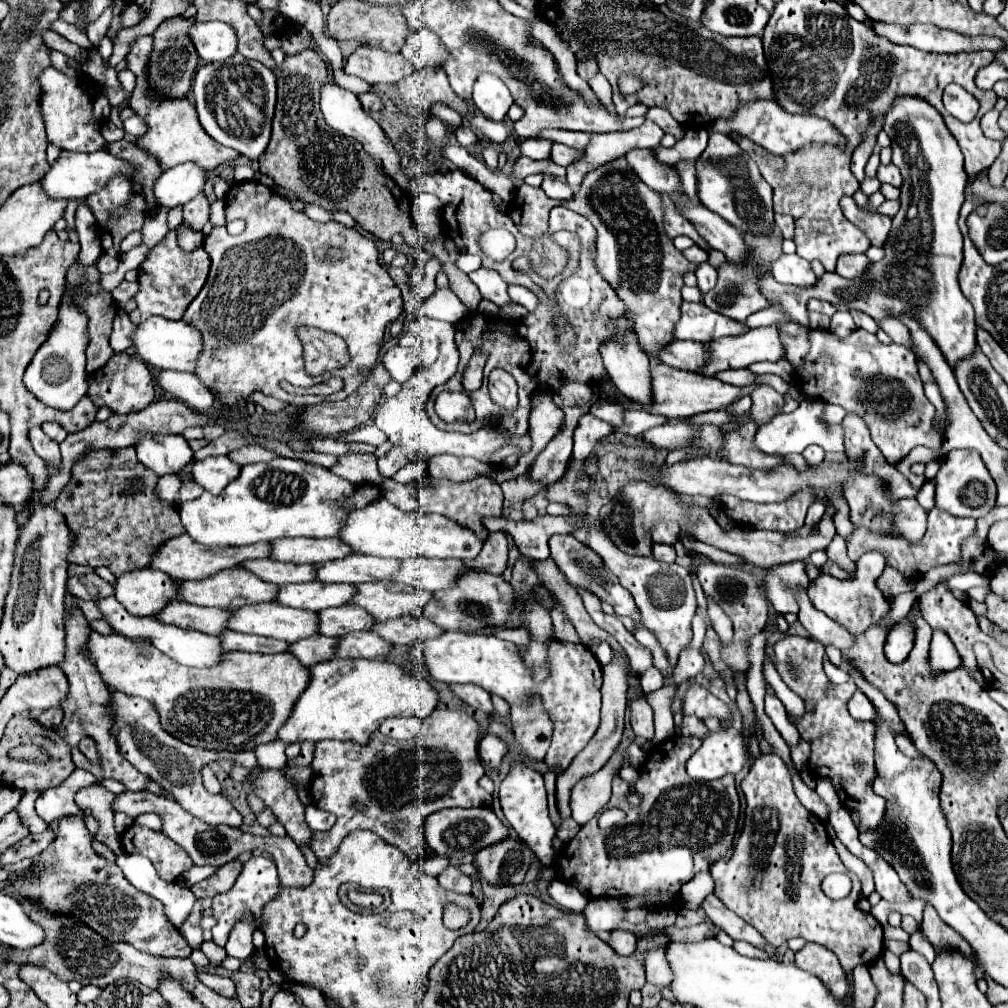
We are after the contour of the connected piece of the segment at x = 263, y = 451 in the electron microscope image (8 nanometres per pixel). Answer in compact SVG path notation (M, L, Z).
M250 446L250 448L240 448L240 450L232 452L232 456L228 456L228 458L240 466L246 466L246 464L256 464L256 462L270 462L270 460L278 458L278 454L264 446Z

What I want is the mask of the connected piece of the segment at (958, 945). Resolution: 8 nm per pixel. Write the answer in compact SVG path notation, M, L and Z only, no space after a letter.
M931 904L925 906L922 930L924 930L924 934L928 936L928 940L932 942L932 946L934 946L936 950L940 950L940 948L944 948L944 946L948 946L948 948L954 946L954 948L960 950L962 954L966 954L966 956L970 956L972 960L976 960L976 956L972 954L972 950L970 950L970 946L966 944L966 940L940 919Z

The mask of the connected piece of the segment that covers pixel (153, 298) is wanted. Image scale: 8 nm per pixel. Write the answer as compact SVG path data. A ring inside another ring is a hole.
M170 230L166 238L152 248L148 258L142 262L138 270L138 284L140 292L134 296L136 310L130 312L130 320L140 324L148 320L150 316L162 316L168 320L180 320L190 306L190 302L198 296L202 290L206 276L210 268L210 258L204 248L198 248L196 252L180 252L180 246L176 244L176 232Z

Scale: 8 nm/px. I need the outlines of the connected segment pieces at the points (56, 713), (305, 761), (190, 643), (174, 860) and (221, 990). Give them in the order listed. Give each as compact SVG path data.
M50 708L50 710L46 710L46 712L40 712L40 714L38 714L38 720L40 720L44 726L48 726L48 728L58 728L60 722L62 722L62 716L64 716L62 708Z
M302 742L302 752L300 752L300 756L298 758L294 758L294 760L290 760L288 764L290 766L310 766L310 762L312 762L312 758L314 758L314 742Z
M102 598L98 600L100 610L104 612L106 622L122 636L130 638L130 640L148 640L150 644L154 644L162 654L166 654L168 658L172 658L174 662L182 664L182 666L190 666L190 668L212 668L216 664L220 664L224 660L226 650L222 648L222 640L218 636L210 636L198 630L184 630L178 628L174 624L164 624L160 622L156 616L132 616L124 610L124 606L114 598Z
M136 824L122 834L122 848L124 852L150 858L164 882L176 882L178 876L192 866L190 856L176 842L168 840L168 836Z
M196 972L196 976L204 986L212 988L220 996L224 996L224 998L236 996L236 986L230 978L222 978L222 976L216 976L216 974L210 974L210 972Z

